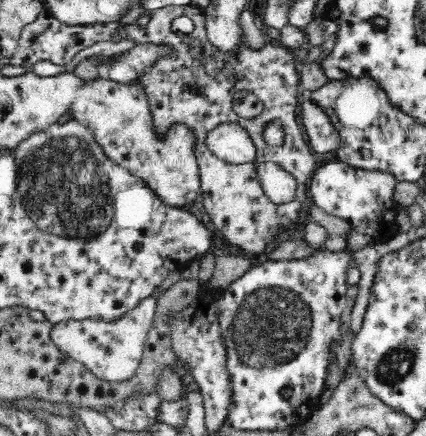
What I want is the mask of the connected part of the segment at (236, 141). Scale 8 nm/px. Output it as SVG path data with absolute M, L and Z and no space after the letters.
M222 123L212 129L206 139L209 149L229 163L256 162L256 145L247 130L239 123Z

